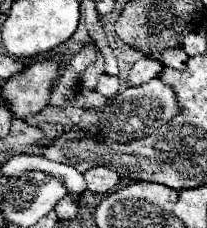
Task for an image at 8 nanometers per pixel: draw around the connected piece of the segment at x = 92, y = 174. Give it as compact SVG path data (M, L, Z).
M94 166L94 168L86 170L84 178L86 178L88 190L92 190L92 192L108 192L120 180L120 176L114 170L106 168L106 166Z

